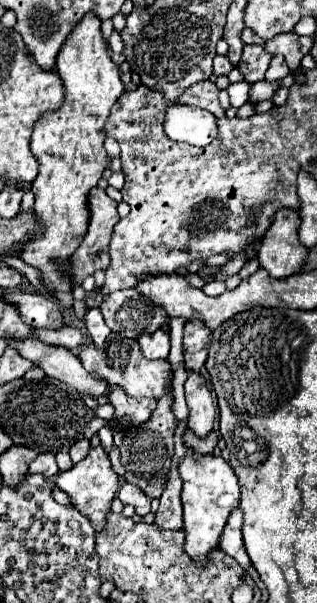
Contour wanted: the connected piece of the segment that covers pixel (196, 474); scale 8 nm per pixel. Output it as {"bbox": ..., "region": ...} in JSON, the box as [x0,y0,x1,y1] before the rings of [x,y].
{"bbox":[179,449,239,563],"region":[[[187,449],[179,463],[179,477],[183,479],[183,529],[185,529],[185,551],[199,563],[205,563],[207,553],[217,547],[221,531],[227,523],[229,513],[239,507],[239,483],[231,465],[223,457],[195,455]]]}

